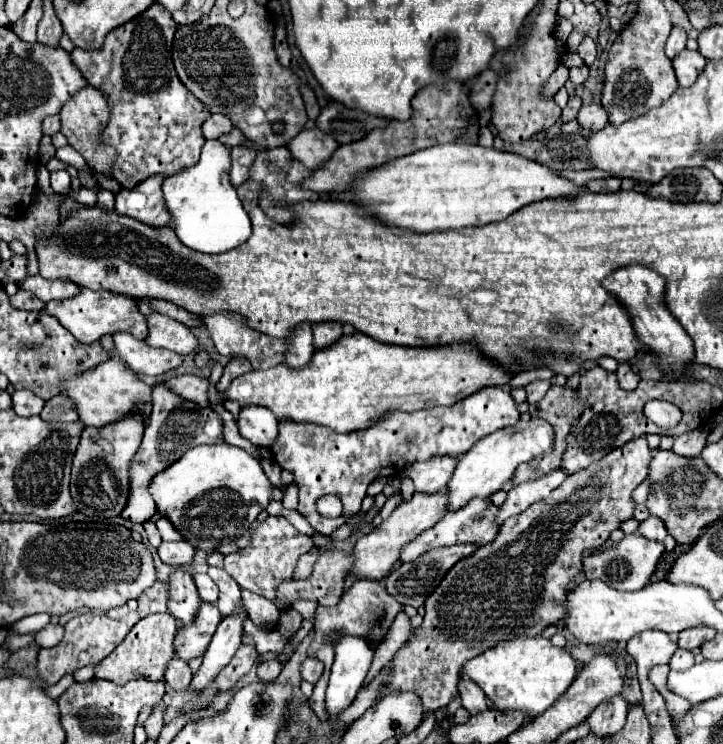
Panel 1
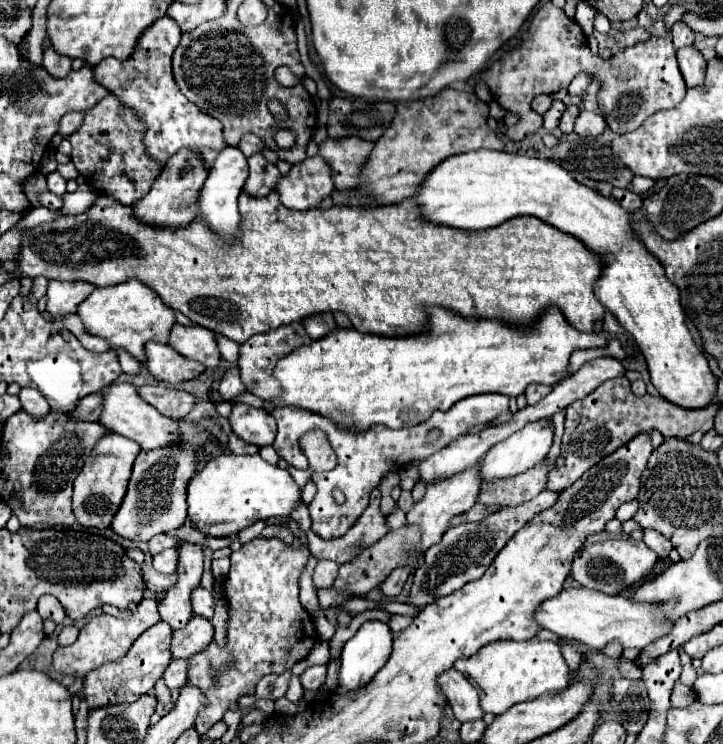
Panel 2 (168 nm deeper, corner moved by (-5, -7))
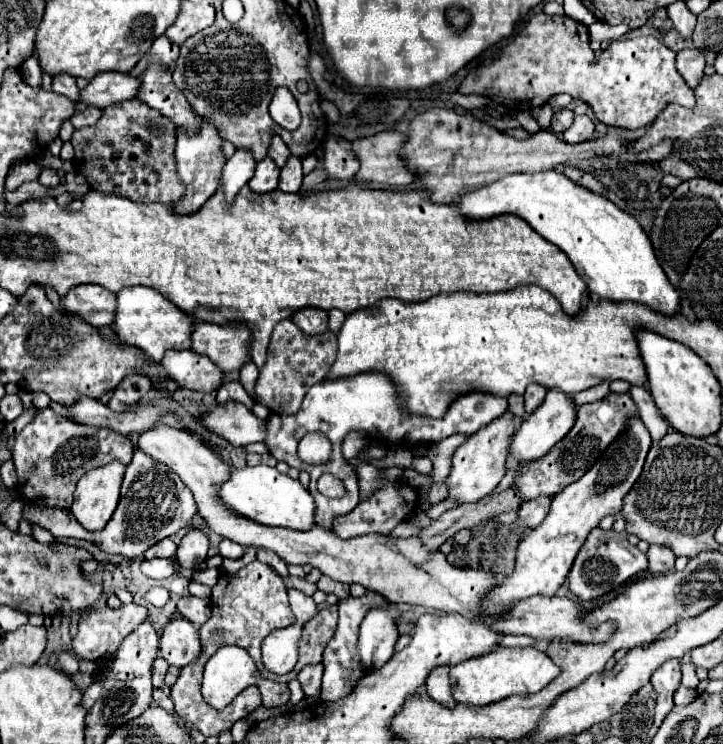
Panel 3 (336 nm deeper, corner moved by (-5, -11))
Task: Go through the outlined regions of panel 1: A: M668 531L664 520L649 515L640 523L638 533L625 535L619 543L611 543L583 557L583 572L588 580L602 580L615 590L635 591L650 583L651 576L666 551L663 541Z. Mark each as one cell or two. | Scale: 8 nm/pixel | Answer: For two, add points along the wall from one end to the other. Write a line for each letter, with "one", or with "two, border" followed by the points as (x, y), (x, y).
A: two, border (637, 533), (648, 539), (662, 542)

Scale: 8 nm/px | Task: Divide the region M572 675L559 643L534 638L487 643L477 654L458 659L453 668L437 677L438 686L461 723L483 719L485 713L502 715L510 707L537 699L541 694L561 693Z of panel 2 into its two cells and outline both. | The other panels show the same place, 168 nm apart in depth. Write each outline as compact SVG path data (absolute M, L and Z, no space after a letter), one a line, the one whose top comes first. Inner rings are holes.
M534 638L487 643L477 654L454 662L453 669L473 682L484 713L496 716L504 714L517 703L537 699L541 694L561 693L569 686L572 677L559 643Z
M450 668L437 677L437 683L458 721L465 723L483 719L485 713L480 707L478 690L468 678Z

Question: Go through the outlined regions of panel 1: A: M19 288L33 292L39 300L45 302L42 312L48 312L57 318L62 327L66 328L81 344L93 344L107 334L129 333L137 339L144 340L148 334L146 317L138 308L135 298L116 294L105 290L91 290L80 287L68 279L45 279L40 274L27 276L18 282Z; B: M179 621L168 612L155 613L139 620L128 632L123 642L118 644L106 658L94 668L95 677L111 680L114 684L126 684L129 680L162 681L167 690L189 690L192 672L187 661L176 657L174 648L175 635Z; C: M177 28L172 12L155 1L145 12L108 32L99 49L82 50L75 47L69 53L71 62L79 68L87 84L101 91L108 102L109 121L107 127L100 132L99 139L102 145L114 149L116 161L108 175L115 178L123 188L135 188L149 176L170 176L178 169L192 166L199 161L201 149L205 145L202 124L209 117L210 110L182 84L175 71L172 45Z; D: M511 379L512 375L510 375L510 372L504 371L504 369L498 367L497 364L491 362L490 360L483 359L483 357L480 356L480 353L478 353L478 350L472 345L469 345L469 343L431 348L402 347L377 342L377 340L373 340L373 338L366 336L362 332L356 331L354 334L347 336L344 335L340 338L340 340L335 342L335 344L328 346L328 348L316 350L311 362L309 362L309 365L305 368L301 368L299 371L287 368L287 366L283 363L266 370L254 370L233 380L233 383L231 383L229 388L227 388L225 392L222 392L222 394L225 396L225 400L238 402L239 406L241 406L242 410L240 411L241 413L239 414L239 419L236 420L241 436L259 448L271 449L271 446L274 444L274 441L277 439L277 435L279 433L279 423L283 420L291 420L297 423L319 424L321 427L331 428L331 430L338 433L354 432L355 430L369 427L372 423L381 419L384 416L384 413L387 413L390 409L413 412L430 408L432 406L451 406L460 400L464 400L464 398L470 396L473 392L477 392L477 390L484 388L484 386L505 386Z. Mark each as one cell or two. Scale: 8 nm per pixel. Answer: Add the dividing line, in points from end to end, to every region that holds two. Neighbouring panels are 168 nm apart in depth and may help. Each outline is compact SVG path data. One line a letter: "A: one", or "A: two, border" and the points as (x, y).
A: two, border (82, 287), (75, 295), (64, 299), (50, 299), (45, 303)
B: two, border (175, 657), (166, 666), (163, 681)
C: one
D: two, border (241, 408), (252, 405), (263, 406), (280, 420)

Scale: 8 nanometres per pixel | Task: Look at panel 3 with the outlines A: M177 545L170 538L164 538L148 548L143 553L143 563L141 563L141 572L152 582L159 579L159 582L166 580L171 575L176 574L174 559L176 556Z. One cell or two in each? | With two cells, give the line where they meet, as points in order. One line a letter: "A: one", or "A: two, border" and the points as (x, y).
A: two, border (172, 557), (157, 557), (143, 559)

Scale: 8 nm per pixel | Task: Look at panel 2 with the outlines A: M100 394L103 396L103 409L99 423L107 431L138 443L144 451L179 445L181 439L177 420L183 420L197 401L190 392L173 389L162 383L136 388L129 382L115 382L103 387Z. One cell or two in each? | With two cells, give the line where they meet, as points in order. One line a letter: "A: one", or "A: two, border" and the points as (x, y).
A: two, border (137, 388), (137, 393), (143, 399), (166, 416), (176, 420)

